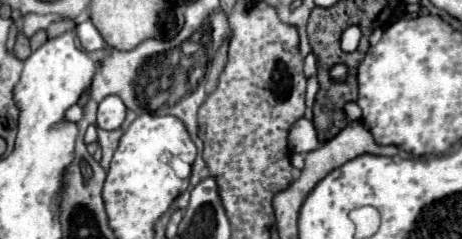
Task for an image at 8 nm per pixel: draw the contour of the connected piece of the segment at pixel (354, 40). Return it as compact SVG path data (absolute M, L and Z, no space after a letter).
M349 25L341 35L341 49L347 53L355 51L359 45L359 39L361 39L361 29L357 25Z

